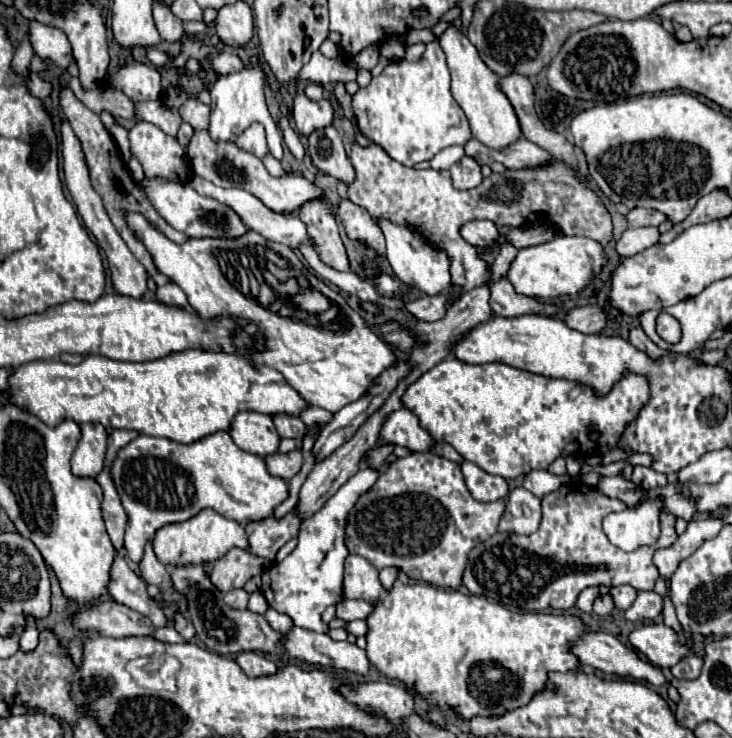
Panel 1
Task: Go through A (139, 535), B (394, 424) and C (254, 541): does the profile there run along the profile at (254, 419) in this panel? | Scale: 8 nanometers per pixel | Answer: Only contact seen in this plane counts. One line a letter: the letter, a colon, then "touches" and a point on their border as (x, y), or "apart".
A: touches (242, 448)
B: apart
C: apart

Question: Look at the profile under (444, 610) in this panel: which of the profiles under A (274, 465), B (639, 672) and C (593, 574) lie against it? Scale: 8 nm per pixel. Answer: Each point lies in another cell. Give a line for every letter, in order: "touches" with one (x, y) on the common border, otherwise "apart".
A: apart
B: touches (573, 651)
C: touches (501, 603)

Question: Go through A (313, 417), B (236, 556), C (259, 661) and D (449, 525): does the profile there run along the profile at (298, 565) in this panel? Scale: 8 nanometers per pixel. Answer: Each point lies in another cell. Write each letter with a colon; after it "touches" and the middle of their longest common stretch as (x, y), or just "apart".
A: apart
B: touches (266, 570)
C: apart
D: touches (350, 510)

